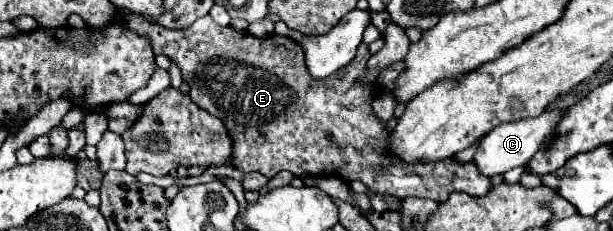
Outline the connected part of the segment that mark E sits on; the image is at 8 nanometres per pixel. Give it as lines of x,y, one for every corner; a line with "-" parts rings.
132,16
128,26
150,38
154,54
168,56
182,70
182,80
190,86
190,100
204,108
208,114
224,120
228,136
232,136
232,166
242,172
260,172
274,178
280,170
290,170
294,176
316,174
316,176
336,176
344,182
362,180
376,194
390,194
398,198
418,196
436,202
448,200
452,192
466,192
470,196
484,196
490,190
490,180
486,180
474,166
474,162
458,164
452,158
442,162
418,162
406,164
396,156
386,152
388,134
386,124
382,124
372,112
374,86
360,84
358,78
366,72
366,62
370,58
368,46
362,42
358,46
358,56
352,64
344,66
344,74
332,74
326,80
312,80
304,64
304,52
298,42
284,36
256,38
248,30
236,30
232,26
220,28
210,16
196,20
186,30
168,30
158,24
148,24
140,16

